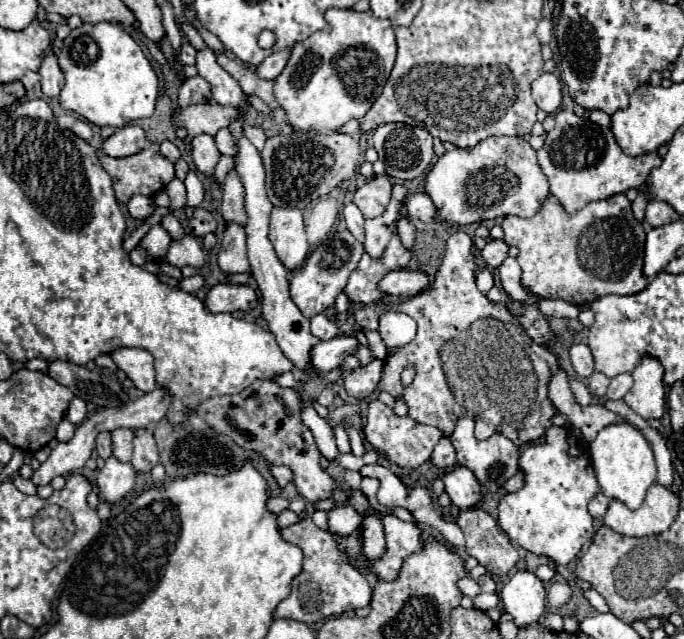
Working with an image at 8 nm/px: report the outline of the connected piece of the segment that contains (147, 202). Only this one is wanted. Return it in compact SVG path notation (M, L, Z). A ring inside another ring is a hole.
M132 196L132 200L128 202L128 212L132 214L132 218L138 218L138 220L146 220L154 210L156 210L156 204L150 196Z

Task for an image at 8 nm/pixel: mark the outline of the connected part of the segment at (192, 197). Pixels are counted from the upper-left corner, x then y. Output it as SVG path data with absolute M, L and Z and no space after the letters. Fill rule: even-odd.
M190 172L190 174L186 176L184 184L186 184L187 191L186 210L192 212L192 210L204 200L204 186L196 172Z

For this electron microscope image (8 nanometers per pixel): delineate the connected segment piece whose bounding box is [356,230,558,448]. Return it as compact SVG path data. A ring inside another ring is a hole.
M458 230L448 238L444 260L438 268L438 274L428 290L408 298L406 302L390 304L390 306L362 306L356 310L356 322L358 326L366 330L378 330L378 318L384 314L384 310L396 310L412 316L418 324L416 338L388 356L388 364L384 364L382 378L378 382L378 392L388 392L396 400L404 400L408 406L408 416L414 418L420 424L430 424L442 430L444 436L450 436L454 432L456 422L452 420L452 414L456 418L472 418L476 422L476 438L486 440L494 432L504 434L510 438L518 448L530 442L536 442L544 436L544 432L552 426L552 418L556 414L556 406L548 402L548 382L558 370L556 356L552 352L546 352L546 348L538 348L526 330L520 326L516 316L508 312L504 304L490 302L474 282L472 270L476 268L474 256L472 256L472 240L466 232ZM406 364L416 366L416 378L410 386L404 386L400 382L400 374L406 368ZM540 364L546 364L548 370L540 370Z

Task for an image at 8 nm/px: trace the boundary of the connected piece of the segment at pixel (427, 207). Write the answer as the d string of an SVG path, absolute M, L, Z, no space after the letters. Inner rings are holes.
M412 192L404 200L404 208L406 208L408 216L418 218L422 222L434 222L434 218L436 218L436 208L434 208L430 196L424 192Z

